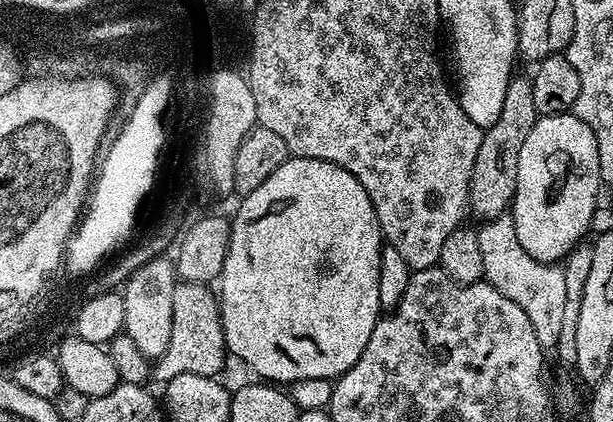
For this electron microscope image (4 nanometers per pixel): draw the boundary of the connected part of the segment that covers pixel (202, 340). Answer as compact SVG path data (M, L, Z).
M176 282L173 289L173 333L169 333L169 349L154 360L154 382L164 385L183 373L215 377L226 359L229 359L229 352L223 336L223 317L219 314L216 292L202 283Z

